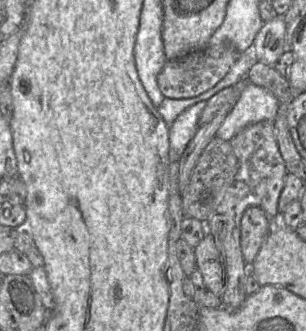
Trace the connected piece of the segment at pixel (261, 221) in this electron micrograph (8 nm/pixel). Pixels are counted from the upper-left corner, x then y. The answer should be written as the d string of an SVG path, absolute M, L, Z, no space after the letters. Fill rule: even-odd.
M249 207L241 219L241 250L244 260L252 264L271 231L271 222L260 207Z

